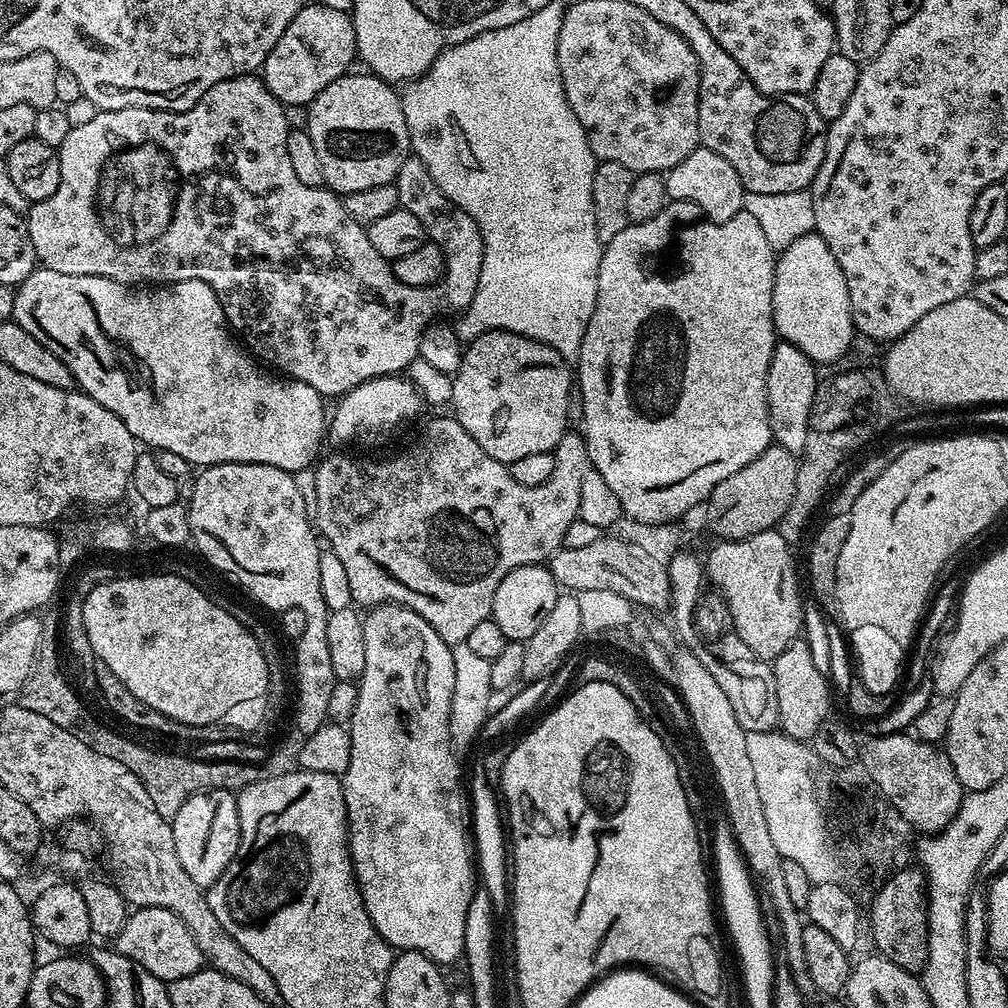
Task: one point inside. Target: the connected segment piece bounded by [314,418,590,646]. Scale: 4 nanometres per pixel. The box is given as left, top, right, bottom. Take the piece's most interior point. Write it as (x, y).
(435, 531)

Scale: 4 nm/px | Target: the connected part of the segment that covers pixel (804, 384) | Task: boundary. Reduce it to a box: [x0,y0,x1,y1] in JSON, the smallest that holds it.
[768,342,818,454]

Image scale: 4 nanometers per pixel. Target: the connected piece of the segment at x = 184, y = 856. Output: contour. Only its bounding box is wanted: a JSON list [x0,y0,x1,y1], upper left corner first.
[170,788,240,890]

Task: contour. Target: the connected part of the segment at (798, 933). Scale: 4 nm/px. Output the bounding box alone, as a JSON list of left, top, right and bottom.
[672,650,810,990]

